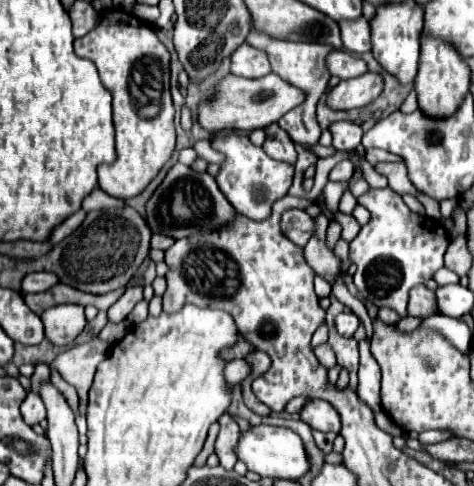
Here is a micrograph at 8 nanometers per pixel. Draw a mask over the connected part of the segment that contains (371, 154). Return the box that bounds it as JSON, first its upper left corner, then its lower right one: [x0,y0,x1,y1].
[366,149,402,165]

